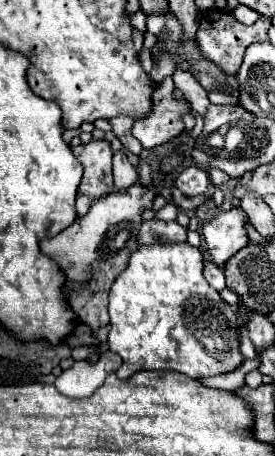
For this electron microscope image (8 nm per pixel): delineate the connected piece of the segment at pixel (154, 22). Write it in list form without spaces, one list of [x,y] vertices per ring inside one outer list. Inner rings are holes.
[[[147,16],[146,30],[149,34],[157,36],[165,26],[164,16]]]

